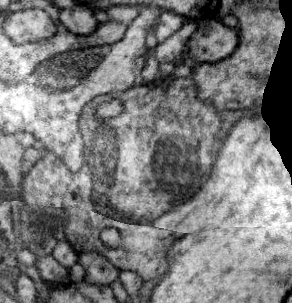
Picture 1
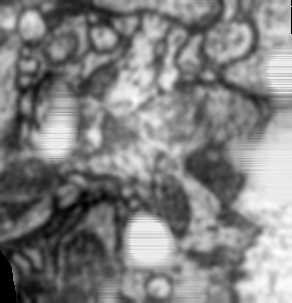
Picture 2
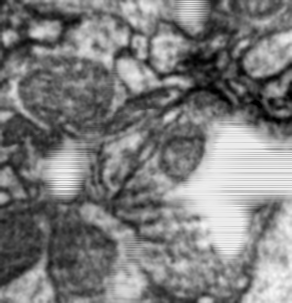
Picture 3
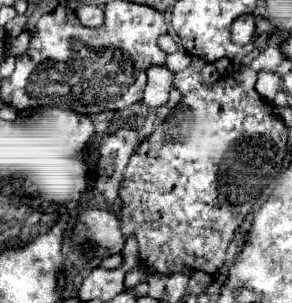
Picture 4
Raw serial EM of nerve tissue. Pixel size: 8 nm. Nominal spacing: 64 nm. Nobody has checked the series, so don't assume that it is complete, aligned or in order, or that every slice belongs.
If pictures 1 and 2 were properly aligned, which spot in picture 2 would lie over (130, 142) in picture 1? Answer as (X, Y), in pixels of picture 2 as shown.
(197, 200)

